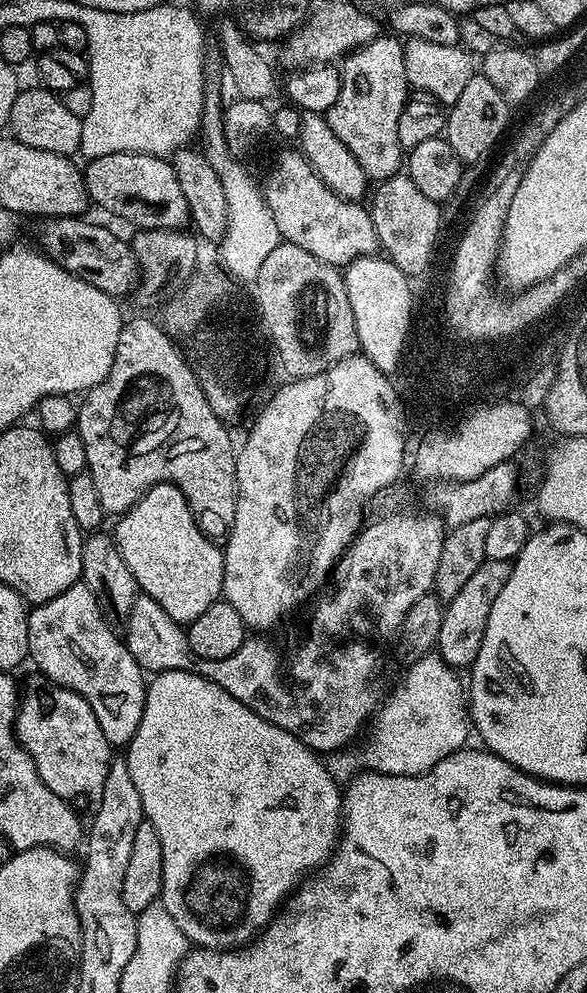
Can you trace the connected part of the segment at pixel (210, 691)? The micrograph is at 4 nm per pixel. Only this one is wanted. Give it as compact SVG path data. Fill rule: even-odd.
M170 670L155 673L147 681L142 722L132 741L127 744L126 752L130 778L134 778L134 786L138 786L147 823L152 824L154 830L158 830L158 838L162 842L164 861L159 903L163 904L170 918L178 922L178 930L182 930L182 934L186 934L186 938L196 948L226 952L243 948L245 944L255 940L267 928L272 917L280 911L297 881L305 874L327 864L335 853L342 831L342 788L329 774L325 761L306 747L297 736L282 730L282 726L266 722L266 718L258 718L258 714L254 714L250 706L242 706L242 702L238 702L238 698L230 698L230 694L222 690L222 686L198 674L190 674L186 670Z

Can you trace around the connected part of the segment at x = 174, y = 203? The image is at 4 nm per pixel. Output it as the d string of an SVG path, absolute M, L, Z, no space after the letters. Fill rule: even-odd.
M146 152L112 153L89 159L82 171L89 201L102 211L133 224L133 229L189 227L186 198L182 195L182 186L178 186L176 171L167 159Z

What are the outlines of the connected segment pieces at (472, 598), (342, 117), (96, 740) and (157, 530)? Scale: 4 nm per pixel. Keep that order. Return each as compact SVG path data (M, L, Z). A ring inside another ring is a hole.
M484 559L482 566L478 566L478 570L474 570L474 575L466 581L466 586L462 586L462 590L458 590L458 594L454 594L454 598L447 601L435 651L453 670L471 669L474 658L478 658L478 650L482 650L482 634L486 634L486 622L490 622L490 610L494 610L494 601L498 599L498 594L502 594L502 586L506 586L507 580L510 579L512 565L513 561L510 560Z
M381 34L356 51L349 52L343 57L343 64L344 68L339 69L340 93L326 114L327 122L338 139L354 154L369 181L389 180L402 168L398 114L402 114L402 106L410 95L404 44L395 35Z
M43 674L35 675L29 678L28 689L23 689L23 699L16 709L16 741L30 754L42 782L46 782L54 794L69 802L75 801L75 796L85 796L91 802L99 801L106 774L112 767L113 745L106 742L106 734L102 734L102 726L98 726L98 718L94 718L94 710L90 710L90 702L86 702L86 698L74 690L52 683Z
M154 485L135 507L117 520L120 521L116 524L114 539L120 547L126 566L130 566L130 574L134 574L137 589L143 595L154 598L154 602L158 602L158 606L162 606L162 610L166 610L170 618L187 626L215 600L221 599L224 590L224 553L221 545L205 536L178 486Z

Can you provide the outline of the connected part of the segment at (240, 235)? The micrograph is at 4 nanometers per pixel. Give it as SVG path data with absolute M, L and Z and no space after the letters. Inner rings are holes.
M209 99L201 114L202 139L204 145L202 151L204 157L214 166L214 174L222 184L222 191L226 194L226 234L219 241L220 260L225 268L236 280L251 282L255 280L258 269L266 257L274 250L274 246L282 243L280 231L274 223L274 216L266 206L261 189L248 177L248 172L239 164L241 162L231 150L227 148L227 142L223 134L222 104L216 100Z

